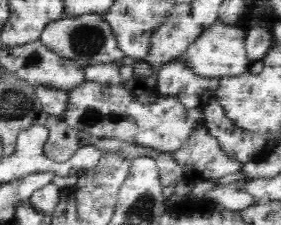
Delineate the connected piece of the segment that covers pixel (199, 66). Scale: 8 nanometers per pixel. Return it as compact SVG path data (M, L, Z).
M214 23L205 29L187 48L181 53L178 62L198 79L217 79L222 77L236 77L249 71L249 63L245 56L246 33L241 27Z

